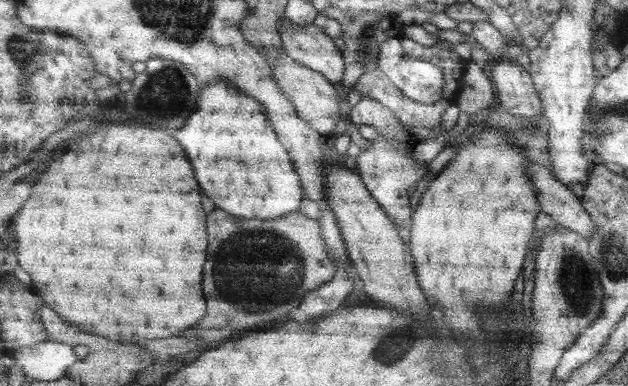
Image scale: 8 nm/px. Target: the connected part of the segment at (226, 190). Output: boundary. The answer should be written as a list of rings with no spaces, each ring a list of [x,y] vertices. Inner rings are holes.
[[[221,80],[203,87],[197,109],[181,131],[169,131],[185,147],[193,167],[197,171],[197,181],[203,191],[213,199],[215,207],[243,219],[279,219],[299,211],[306,198],[304,184],[292,161],[289,151],[281,143],[276,128],[268,118],[263,103],[251,95],[241,92],[235,84]]]

